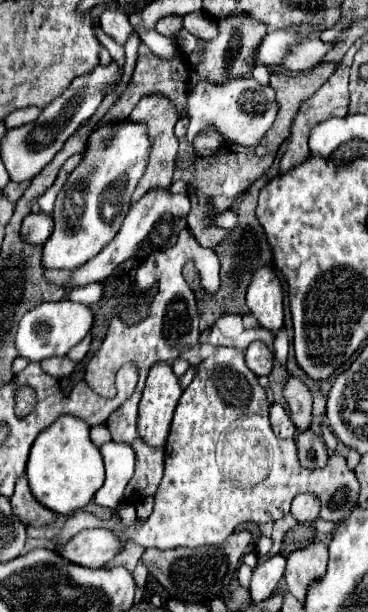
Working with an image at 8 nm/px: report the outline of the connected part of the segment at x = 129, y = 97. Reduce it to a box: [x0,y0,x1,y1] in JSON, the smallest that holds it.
[98,44,186,124]

